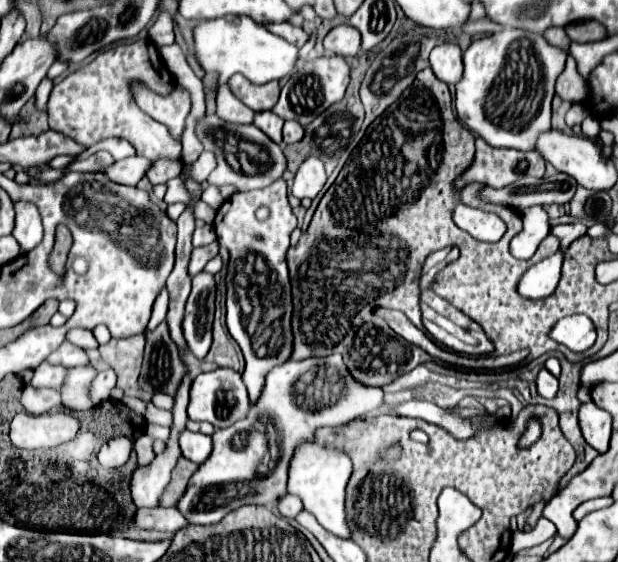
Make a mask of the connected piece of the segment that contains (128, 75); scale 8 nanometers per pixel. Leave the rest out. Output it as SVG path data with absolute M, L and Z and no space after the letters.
M138 39L130 45L118 45L112 47L104 53L100 53L92 63L72 71L64 81L56 83L48 101L48 121L50 121L50 129L60 131L64 135L70 135L74 141L90 147L94 143L98 143L100 139L106 137L122 137L126 141L132 143L132 147L136 149L136 155L146 157L150 161L158 159L158 157L180 157L182 145L178 141L172 139L172 135L168 133L168 127L154 121L152 117L148 117L144 111L140 111L140 107L136 107L136 103L130 99L130 83L132 81L140 81L144 85L148 85L154 93L160 95L168 95L174 89L174 77L170 75L170 71L166 69L156 45L150 39Z

